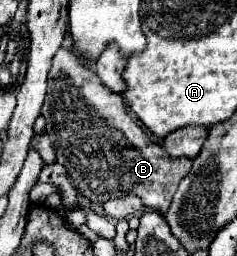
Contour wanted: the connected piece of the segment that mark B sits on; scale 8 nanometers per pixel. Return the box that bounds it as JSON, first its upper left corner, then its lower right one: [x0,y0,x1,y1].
[41,49,191,213]

